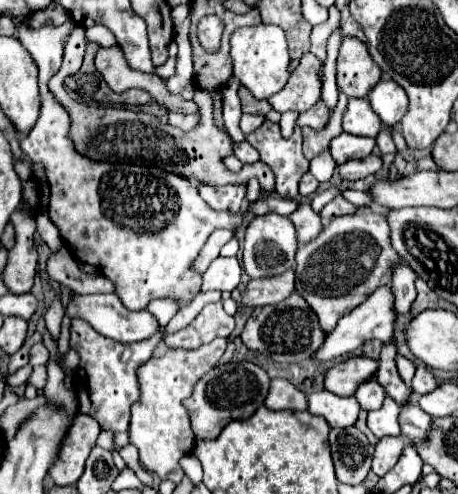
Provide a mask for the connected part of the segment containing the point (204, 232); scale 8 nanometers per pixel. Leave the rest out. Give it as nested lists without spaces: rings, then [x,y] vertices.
[[[71,20],[61,26],[45,24],[37,30],[29,26],[17,28],[17,38],[39,66],[41,92],[41,114],[31,132],[19,138],[19,144],[33,164],[43,164],[51,186],[49,220],[59,228],[63,242],[79,262],[95,266],[115,284],[115,294],[127,310],[145,310],[157,298],[171,298],[183,308],[201,292],[203,274],[195,270],[193,262],[211,232],[225,228],[235,234],[249,212],[255,216],[271,212],[289,216],[299,204],[279,194],[267,194],[249,202],[239,212],[213,212],[185,176],[137,164],[93,162],[77,154],[67,138],[69,116],[53,100],[47,86],[51,76],[61,68],[63,40],[67,40],[71,28],[75,28]]]

